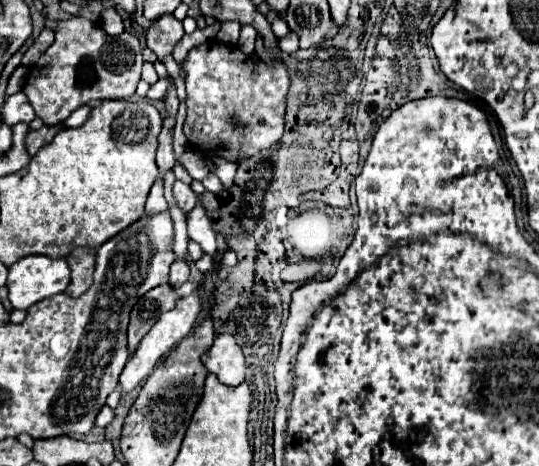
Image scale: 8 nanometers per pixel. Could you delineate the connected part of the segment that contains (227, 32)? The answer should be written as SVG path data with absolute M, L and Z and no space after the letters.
M223 22L221 30L217 34L217 40L227 44L227 46L235 46L239 40L239 30L241 30L241 26L237 22L227 22L227 24Z

